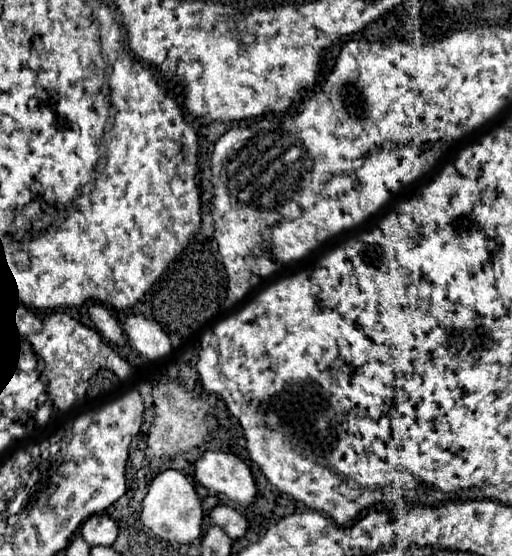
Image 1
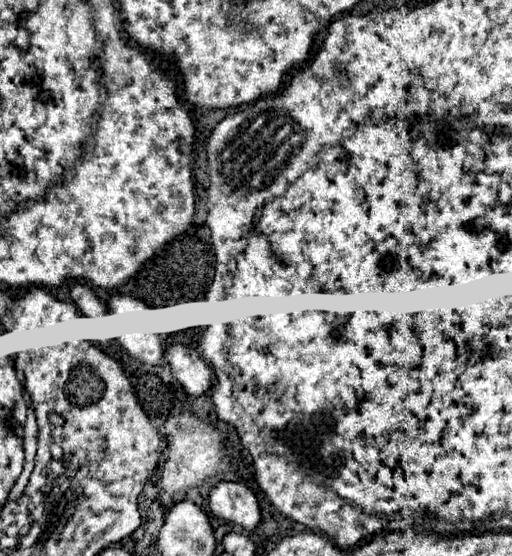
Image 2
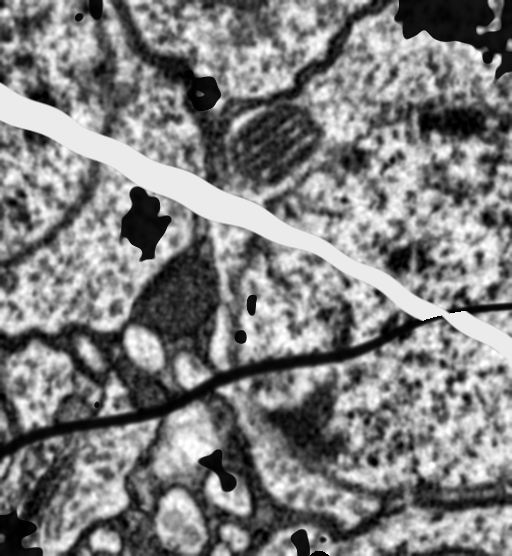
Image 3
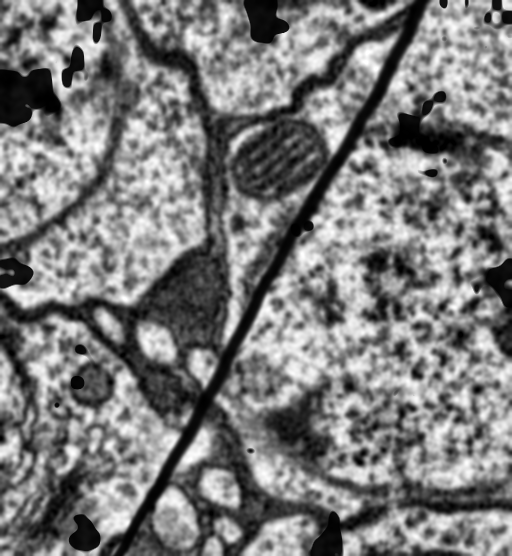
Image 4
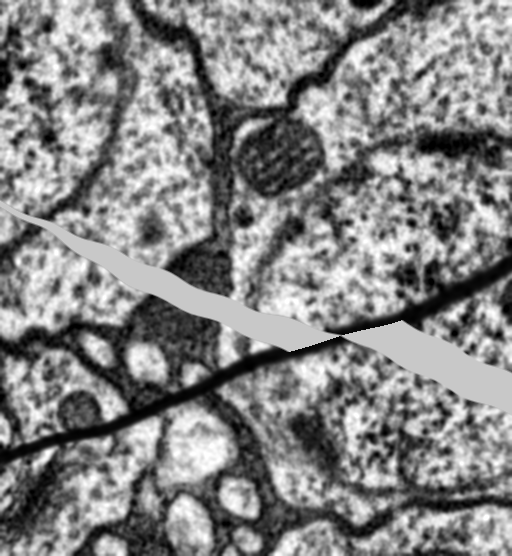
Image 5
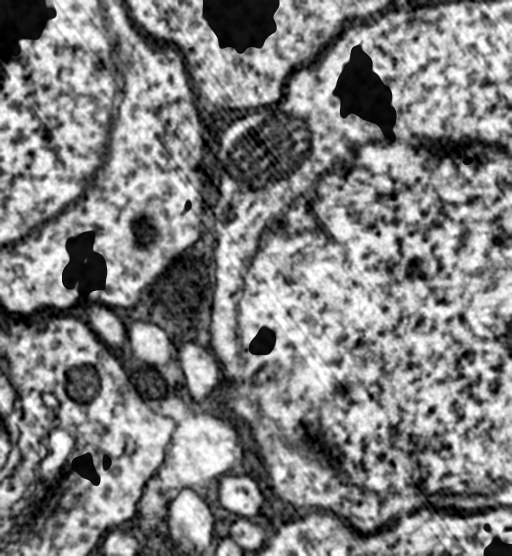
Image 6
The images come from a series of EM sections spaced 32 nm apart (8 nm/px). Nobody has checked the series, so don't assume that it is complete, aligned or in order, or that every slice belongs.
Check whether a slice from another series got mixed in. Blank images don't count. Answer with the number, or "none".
none

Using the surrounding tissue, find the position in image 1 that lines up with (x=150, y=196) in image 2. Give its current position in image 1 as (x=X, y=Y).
(x=160, y=209)

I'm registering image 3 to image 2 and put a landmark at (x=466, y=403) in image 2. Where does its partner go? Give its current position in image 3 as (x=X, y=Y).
(x=454, y=365)

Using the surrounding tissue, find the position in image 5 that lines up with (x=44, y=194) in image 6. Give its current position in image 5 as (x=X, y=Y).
(x=42, y=193)

